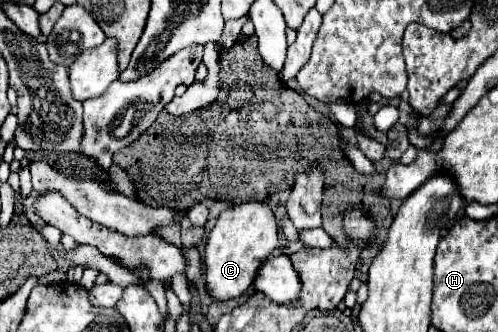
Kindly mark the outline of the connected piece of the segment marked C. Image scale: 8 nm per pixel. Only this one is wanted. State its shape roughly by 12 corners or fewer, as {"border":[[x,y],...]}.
{"border":[[264,202],[220,212],[206,236],[204,290],[242,296],[278,248]]}

